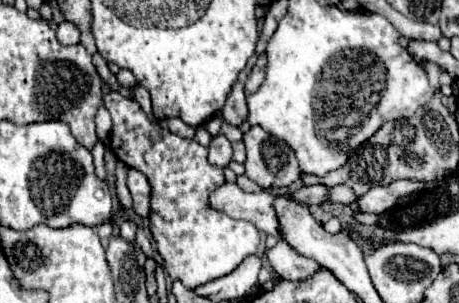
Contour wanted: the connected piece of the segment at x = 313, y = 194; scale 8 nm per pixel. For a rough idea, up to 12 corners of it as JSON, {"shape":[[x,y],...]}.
{"shape":[[303,186],[283,194],[301,204],[323,204],[327,188]]}

